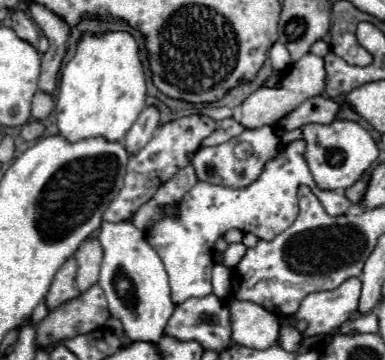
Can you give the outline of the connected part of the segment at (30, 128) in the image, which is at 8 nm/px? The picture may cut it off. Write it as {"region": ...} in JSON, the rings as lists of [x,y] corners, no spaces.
{"region":[[[26,123],[24,127],[22,127],[22,137],[26,139],[26,141],[34,141],[34,139],[38,139],[38,137],[42,137],[44,135],[44,125],[42,123]]]}

